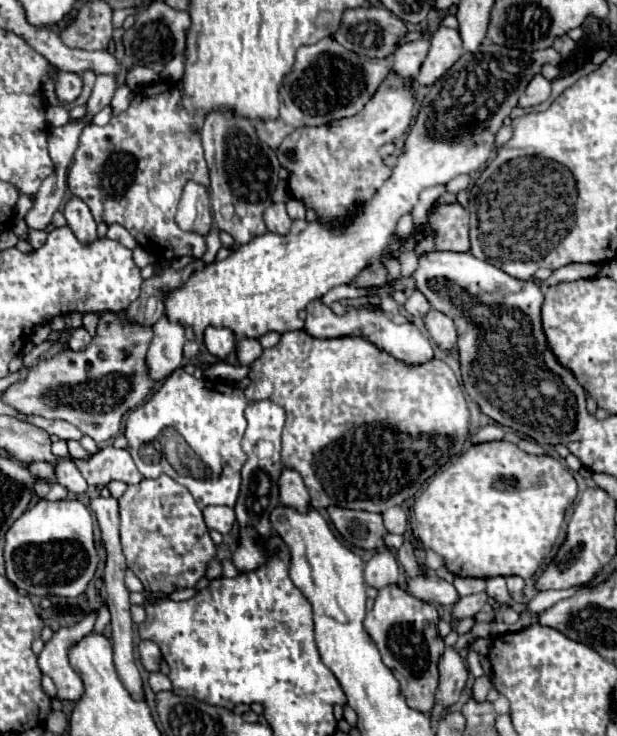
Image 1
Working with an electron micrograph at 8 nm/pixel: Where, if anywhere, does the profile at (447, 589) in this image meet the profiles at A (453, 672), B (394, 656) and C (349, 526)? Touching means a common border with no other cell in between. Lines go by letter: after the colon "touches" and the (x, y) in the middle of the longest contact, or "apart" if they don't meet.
A: apart
B: touches (417, 597)
C: apart

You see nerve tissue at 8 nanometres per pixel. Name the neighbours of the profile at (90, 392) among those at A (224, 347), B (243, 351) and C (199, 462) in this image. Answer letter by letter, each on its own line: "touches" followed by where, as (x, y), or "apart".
A: apart
B: apart
C: touches (134, 408)

